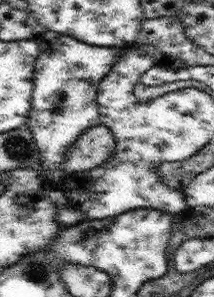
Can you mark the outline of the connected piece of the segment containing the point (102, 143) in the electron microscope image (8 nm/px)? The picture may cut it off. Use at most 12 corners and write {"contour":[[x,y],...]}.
{"contour":[[104,125],[83,131],[66,152],[67,173],[101,166],[115,150]]}

